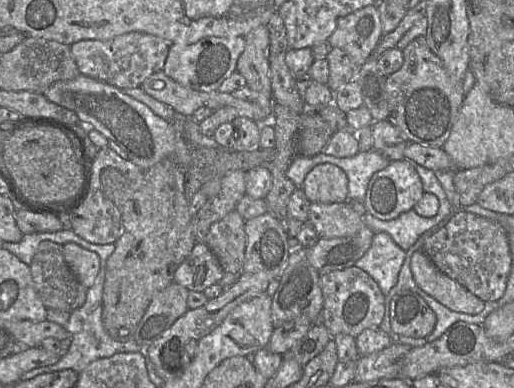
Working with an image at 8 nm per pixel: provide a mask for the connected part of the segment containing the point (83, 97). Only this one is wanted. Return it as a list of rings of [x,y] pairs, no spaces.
[[[79,74],[72,80],[53,83],[44,96],[75,112],[81,124],[94,128],[109,141],[119,145],[128,154],[128,160],[141,169],[155,165],[175,148],[176,130],[170,121],[159,117],[145,104],[108,83]]]

